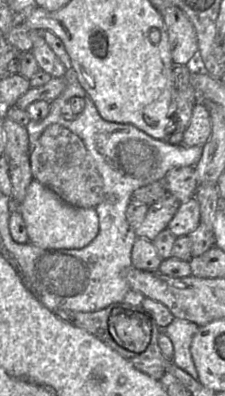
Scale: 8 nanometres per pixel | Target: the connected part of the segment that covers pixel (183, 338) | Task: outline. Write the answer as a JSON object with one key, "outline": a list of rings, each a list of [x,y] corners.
{"outline":[[[174,318],[168,326],[161,328],[173,344],[172,362],[194,379],[199,377],[190,353],[190,345],[198,328],[196,323],[180,318]]]}

